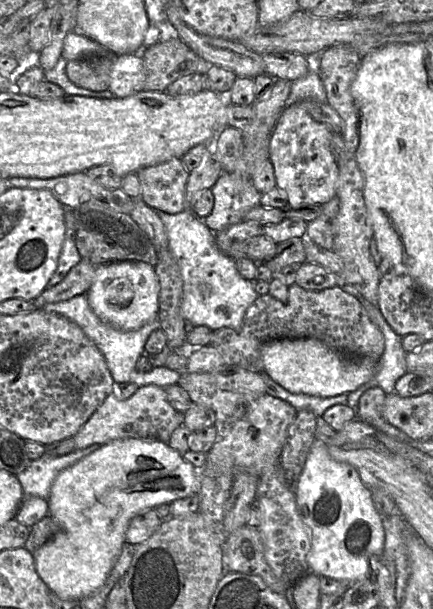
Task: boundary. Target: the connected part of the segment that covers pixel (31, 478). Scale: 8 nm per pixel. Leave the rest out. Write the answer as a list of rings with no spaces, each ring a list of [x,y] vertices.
[[[93,444],[87,448],[75,449],[61,456],[45,453],[41,458],[32,460],[24,471],[16,475],[25,497],[38,496],[48,501],[51,486],[56,476],[62,470],[94,452],[99,447],[100,444]]]

